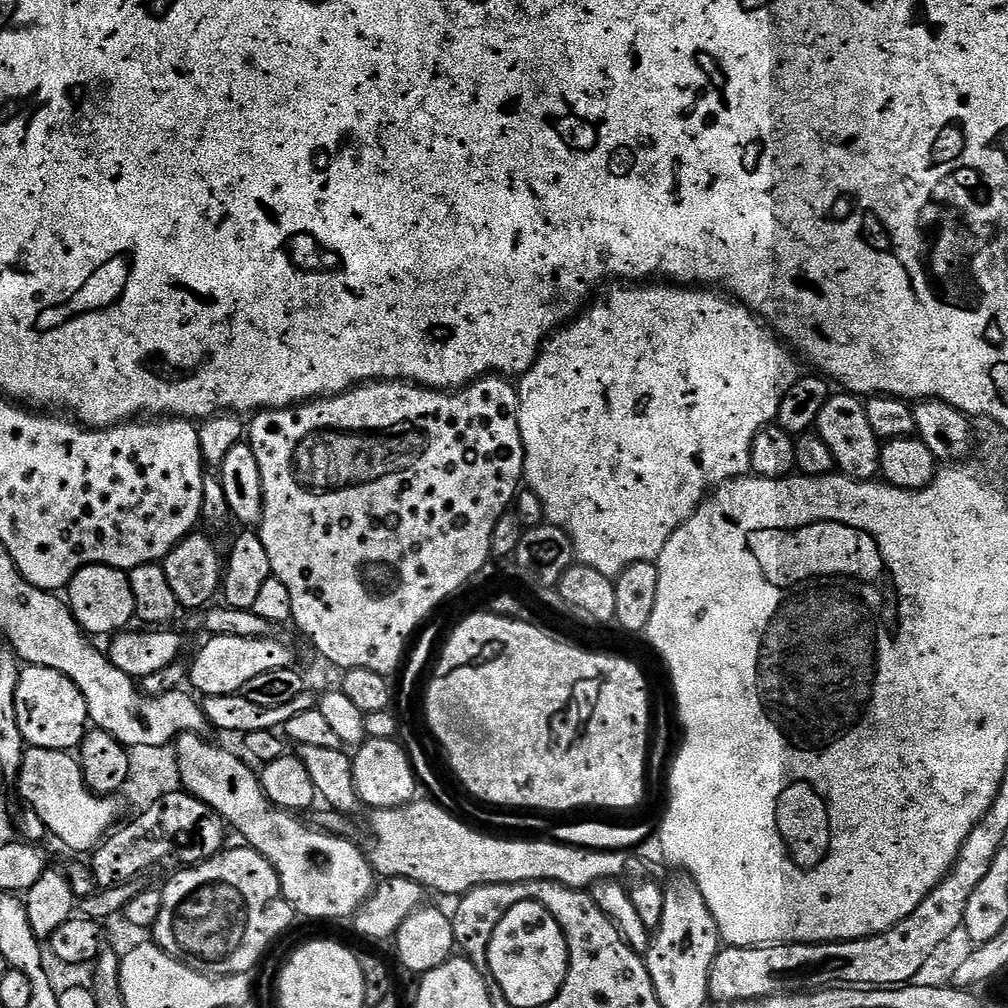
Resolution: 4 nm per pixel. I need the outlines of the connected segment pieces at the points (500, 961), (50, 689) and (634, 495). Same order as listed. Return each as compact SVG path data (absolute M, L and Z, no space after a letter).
M536 896L508 902L506 910L498 912L492 924L492 940L486 946L486 986L494 986L494 1002L514 1002L510 1006L536 1006L546 1002L560 982L564 982L564 968L568 950L566 926L560 922L556 910Z
M25 667L20 673L16 701L18 702L18 730L22 730L22 738L28 748L45 748L59 752L79 749L80 743L84 741L84 733L89 731L90 721L86 698L82 698L78 686L74 686L70 678L58 674L58 670Z
M648 286L609 287L609 292L601 300L593 299L575 320L545 340L532 369L518 380L518 426L524 447L523 483L527 491L538 494L538 502L542 502L544 507L545 521L566 530L572 540L575 559L586 566L594 566L598 574L613 578L625 572L634 562L659 561L674 530L696 513L696 508L710 490L719 488L726 480L736 480L752 472L750 454L754 438L775 421L778 406L782 406L782 398L786 398L786 390L790 390L790 386L794 386L802 375L797 353L735 296L708 286L644 287Z

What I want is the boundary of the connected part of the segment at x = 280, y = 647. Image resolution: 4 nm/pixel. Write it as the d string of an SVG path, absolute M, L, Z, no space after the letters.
M214 636L205 639L200 653L190 660L190 684L197 688L195 691L201 697L243 693L250 678L258 678L258 674L267 674L269 670L286 668L293 663L291 650L276 639L267 636L258 638Z

